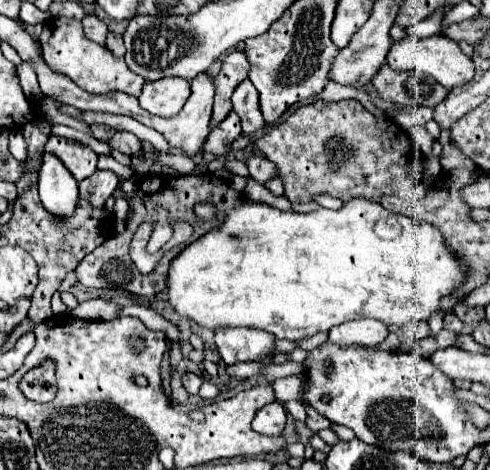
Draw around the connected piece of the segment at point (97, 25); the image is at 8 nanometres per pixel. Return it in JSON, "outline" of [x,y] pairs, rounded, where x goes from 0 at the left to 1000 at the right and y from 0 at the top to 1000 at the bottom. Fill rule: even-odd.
{"outline":[[[176,34],[167,43],[171,64],[176,64],[176,81],[184,81],[188,89],[200,89],[208,98],[216,98],[216,72],[220,72],[220,55],[200,38],[200,34]]]}

